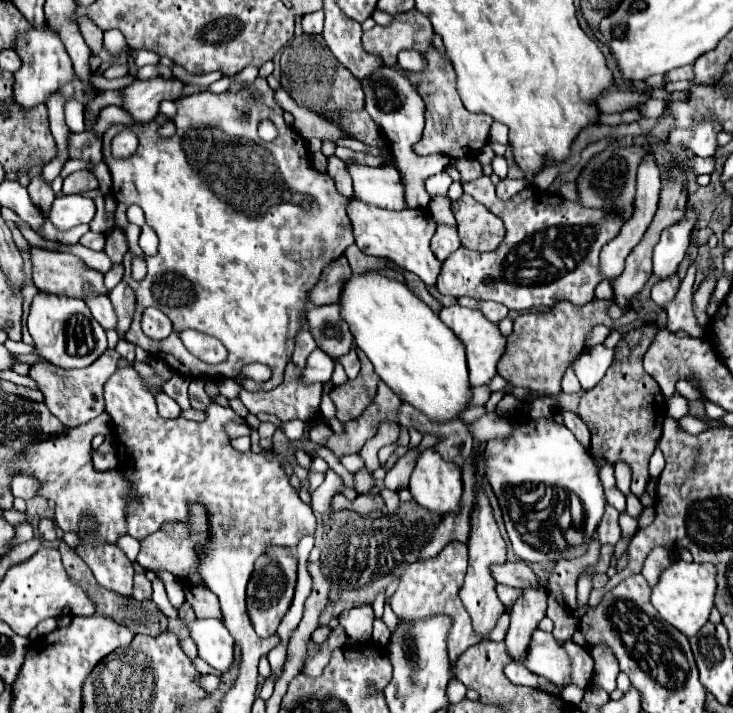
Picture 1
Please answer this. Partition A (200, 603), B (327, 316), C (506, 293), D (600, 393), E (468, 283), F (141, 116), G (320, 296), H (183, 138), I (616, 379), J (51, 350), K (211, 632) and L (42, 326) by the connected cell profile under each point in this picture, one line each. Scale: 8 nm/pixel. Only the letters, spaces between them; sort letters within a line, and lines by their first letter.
A
B
C E
D I
F
G
H
J L
K

